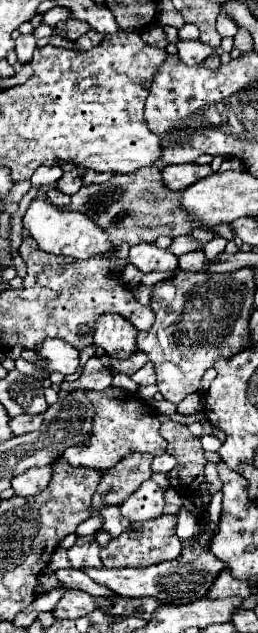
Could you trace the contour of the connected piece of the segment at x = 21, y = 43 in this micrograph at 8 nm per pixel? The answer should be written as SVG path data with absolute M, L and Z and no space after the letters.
M20 35L16 39L16 53L18 53L18 61L20 63L30 61L34 49L36 49L36 39L26 39L26 35Z

